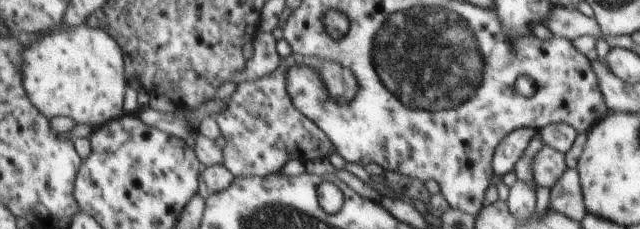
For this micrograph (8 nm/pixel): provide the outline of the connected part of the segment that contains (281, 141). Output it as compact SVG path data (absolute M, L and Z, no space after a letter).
M294 52L282 59L280 66L272 75L239 83L236 92L226 98L225 109L214 116L227 142L223 149L225 154L223 164L234 176L258 175L267 178L268 175L280 173L290 159L302 161L312 158L325 159L332 156L333 152L338 153L337 146L329 134L300 112L290 96L287 85L289 70L304 65L310 65L310 68L318 70L330 96L338 104L347 105L356 98L359 82L353 70L333 60Z

